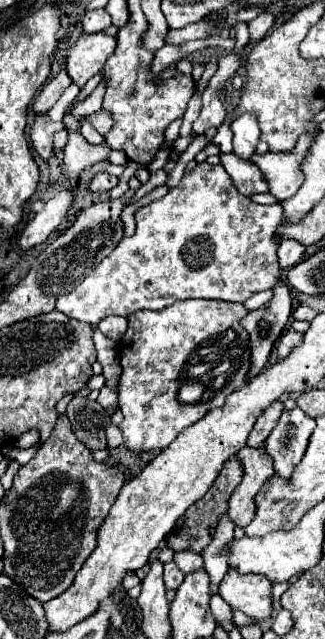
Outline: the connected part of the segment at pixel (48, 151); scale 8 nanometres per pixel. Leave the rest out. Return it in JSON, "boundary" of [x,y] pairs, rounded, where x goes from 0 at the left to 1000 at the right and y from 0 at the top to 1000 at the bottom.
{"boundary":[[[111,180],[111,189],[92,202],[92,218],[98,218],[98,230],[117,236],[129,249],[154,249],[166,235],[166,208],[185,202],[197,202],[197,192],[166,192],[154,189],[148,180]]]}

